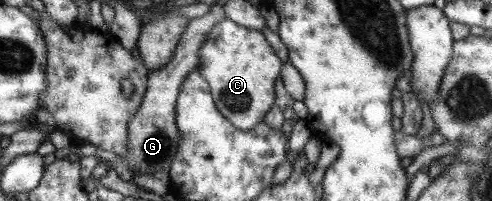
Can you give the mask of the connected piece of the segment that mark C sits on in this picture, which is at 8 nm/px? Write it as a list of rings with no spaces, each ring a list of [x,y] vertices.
[[[223,19],[207,34],[198,52],[198,65],[201,75],[209,85],[210,95],[222,115],[234,126],[247,131],[255,129],[263,115],[269,113],[276,96],[273,95],[273,81],[279,75],[281,61],[271,51],[263,35],[235,25],[229,19]]]

